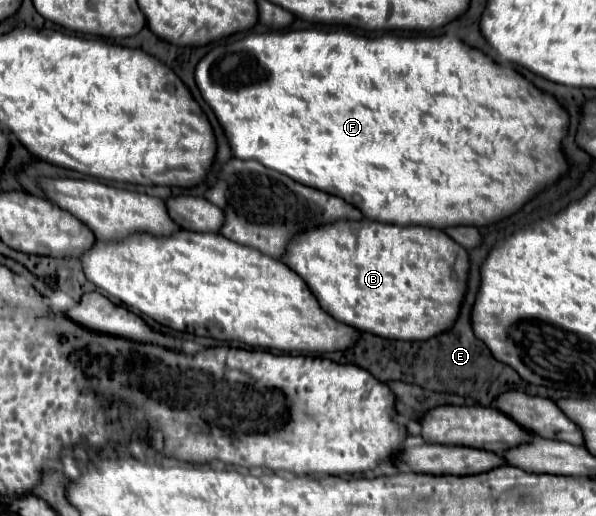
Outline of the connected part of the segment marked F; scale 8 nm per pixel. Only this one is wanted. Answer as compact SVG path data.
M301 29L301 31L285 31L285 33L249 33L237 41L225 41L225 43L217 43L217 47L213 47L195 67L195 83L201 91L201 97L205 99L205 103L213 109L219 125L223 127L225 135L227 135L227 141L229 141L229 147L233 151L233 155L237 159L255 159L259 163L263 163L265 167L273 169L273 171L281 171L285 175L289 175L291 179L297 179L297 183L305 183L307 187L317 187L321 191L329 191L331 195L337 195L341 199L345 199L347 203L353 203L353 207L357 207L367 219L373 219L373 221L385 221L385 223L395 223L395 225L423 225L423 227L435 227L435 229L445 229L445 227L453 227L453 225L477 225L477 227L483 227L487 223L493 223L505 215L511 215L515 213L525 201L529 201L535 191L543 189L545 185L549 185L551 181L555 181L563 171L567 171L567 165L565 165L565 159L563 159L563 153L561 153L561 139L565 135L565 129L567 129L567 113L565 109L551 97L551 95L545 95L541 93L539 89L535 89L523 75L521 75L521 85L519 85L519 73L505 65L505 71L503 71L503 65L497 65L493 59L485 57L481 51L477 49L471 49L469 45L465 45L463 41L459 41L457 37L449 37L449 35L441 35L441 37L397 37L397 35L379 35L379 37L363 37L363 35L355 35L355 33L349 33L349 31L319 31L319 29Z

